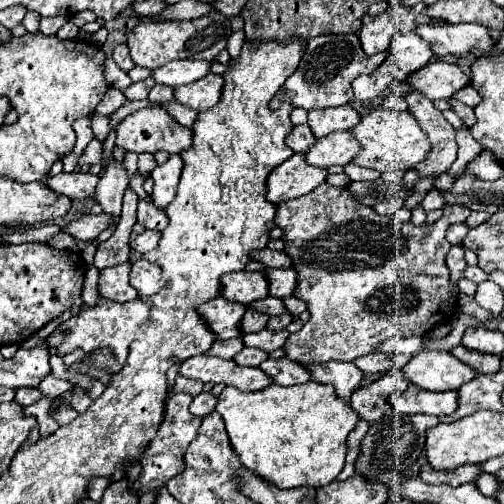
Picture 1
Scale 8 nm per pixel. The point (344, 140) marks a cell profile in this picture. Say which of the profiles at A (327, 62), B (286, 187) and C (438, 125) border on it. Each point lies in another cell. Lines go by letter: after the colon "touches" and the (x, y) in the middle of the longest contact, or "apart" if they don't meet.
A: apart
B: touches (312, 164)
C: apart

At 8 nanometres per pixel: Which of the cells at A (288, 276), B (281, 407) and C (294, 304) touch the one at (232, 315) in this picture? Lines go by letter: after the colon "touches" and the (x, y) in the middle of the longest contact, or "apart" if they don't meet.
A: apart
B: apart
C: apart

